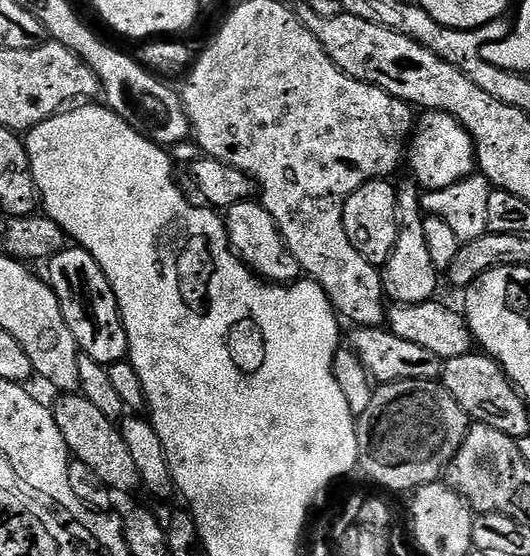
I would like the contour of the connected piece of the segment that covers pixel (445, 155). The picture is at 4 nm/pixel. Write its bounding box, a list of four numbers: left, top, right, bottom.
[408,111,476,192]

